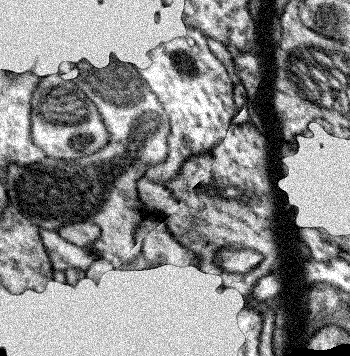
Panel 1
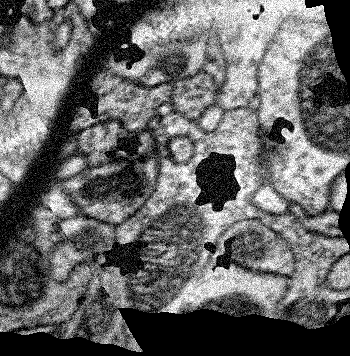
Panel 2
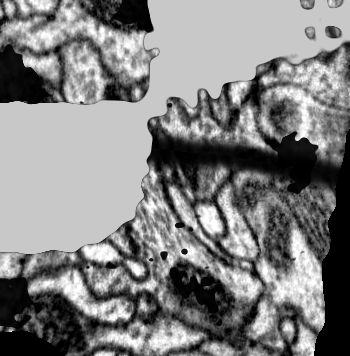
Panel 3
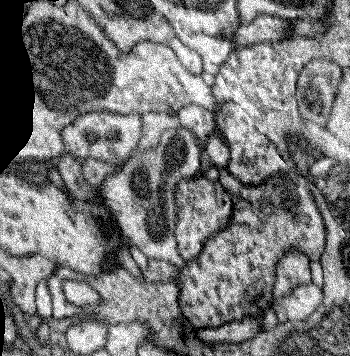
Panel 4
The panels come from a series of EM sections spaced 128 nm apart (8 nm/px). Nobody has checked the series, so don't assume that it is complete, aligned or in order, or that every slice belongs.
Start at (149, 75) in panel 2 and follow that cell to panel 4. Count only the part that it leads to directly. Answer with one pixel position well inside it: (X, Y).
(142, 196)

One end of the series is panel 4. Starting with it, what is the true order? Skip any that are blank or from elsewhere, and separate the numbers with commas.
4, 2, 3, 1

